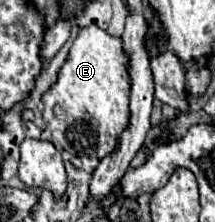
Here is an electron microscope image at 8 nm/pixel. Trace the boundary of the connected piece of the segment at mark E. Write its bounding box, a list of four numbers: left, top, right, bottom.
[41,26,129,160]

